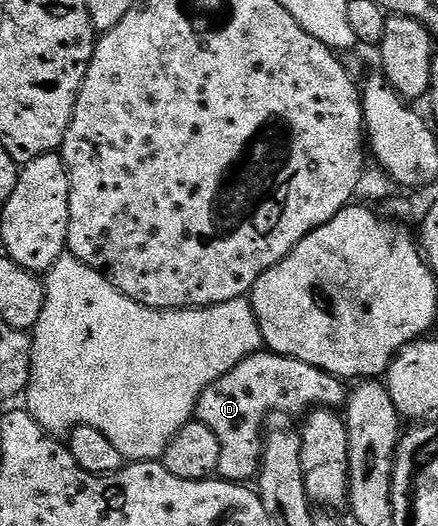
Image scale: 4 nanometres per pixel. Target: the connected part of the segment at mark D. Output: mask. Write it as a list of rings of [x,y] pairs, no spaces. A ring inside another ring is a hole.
[[[258,352],[247,356],[239,364],[235,364],[235,368],[231,368],[231,372],[227,372],[219,380],[215,380],[215,384],[211,384],[204,392],[200,401],[197,402],[197,413],[195,415],[196,421],[207,424],[207,428],[211,428],[211,432],[215,432],[215,440],[219,440],[219,468],[217,474],[220,475],[224,481],[236,482],[238,484],[248,483],[250,480],[256,479],[257,471],[261,469],[261,451],[263,449],[263,435],[266,433],[267,425],[265,421],[268,420],[272,414],[298,414],[298,416],[304,415],[310,410],[316,410],[318,408],[341,408],[346,405],[347,402],[347,386],[346,383],[340,378],[336,378],[334,374],[328,374],[325,370],[315,368],[311,364],[306,362],[300,362],[294,358],[288,358],[282,354],[275,354],[272,352]]]

